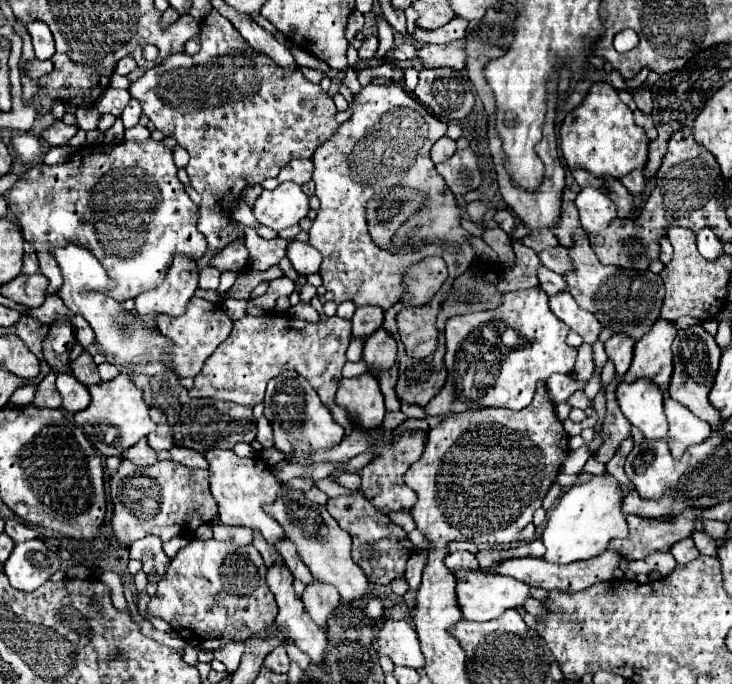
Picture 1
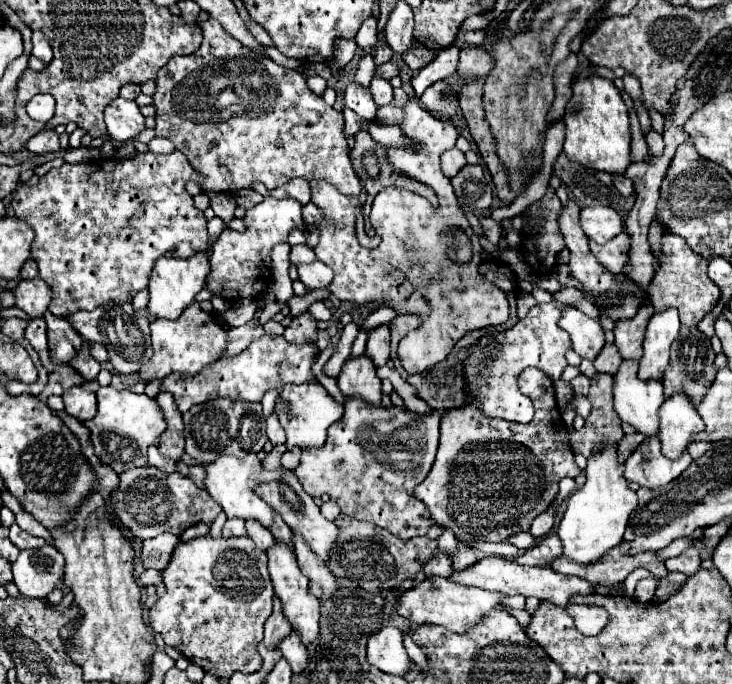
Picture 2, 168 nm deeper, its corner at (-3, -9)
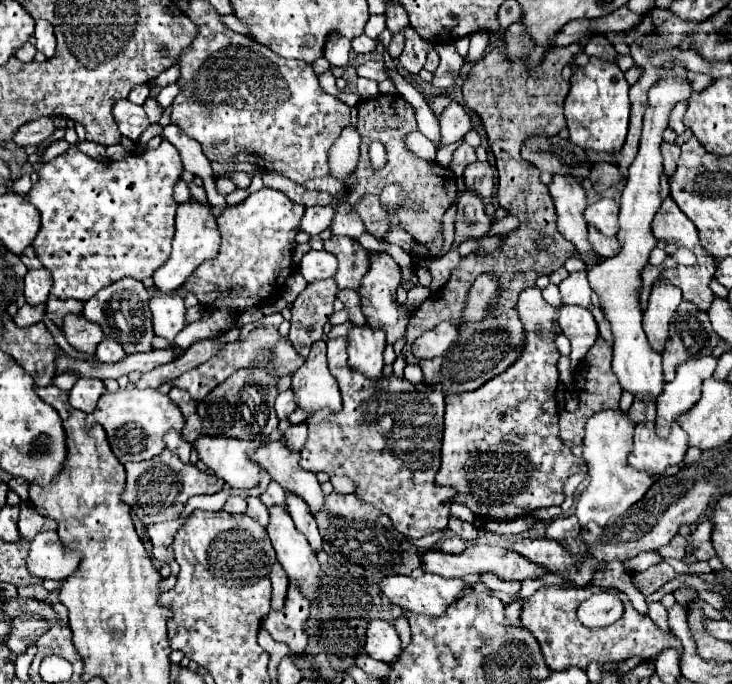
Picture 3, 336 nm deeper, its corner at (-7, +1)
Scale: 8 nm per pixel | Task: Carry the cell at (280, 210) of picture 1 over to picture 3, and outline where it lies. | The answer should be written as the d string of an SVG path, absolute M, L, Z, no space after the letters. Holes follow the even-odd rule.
M262 188L258 192L252 192L242 204L228 206L218 216L218 228L222 236L220 254L214 260L208 260L206 264L200 264L200 268L188 278L188 284L184 284L184 290L176 292L184 296L184 292L194 292L200 304L216 306L216 308L232 308L238 312L244 312L252 306L260 306L266 298L280 294L286 278L296 270L292 262L292 250L296 246L294 236L298 234L300 218L304 214L304 206L292 202L286 194L270 188Z

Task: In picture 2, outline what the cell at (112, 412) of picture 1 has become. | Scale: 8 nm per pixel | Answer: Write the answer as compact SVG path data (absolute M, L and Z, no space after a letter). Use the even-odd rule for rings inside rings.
M110 386L100 388L96 396L98 414L92 420L84 422L84 426L90 430L94 454L116 474L122 474L128 468L146 466L146 448L150 444L158 444L162 432L166 430L164 414L156 400L148 398L146 394L132 394L128 390L114 390Z

